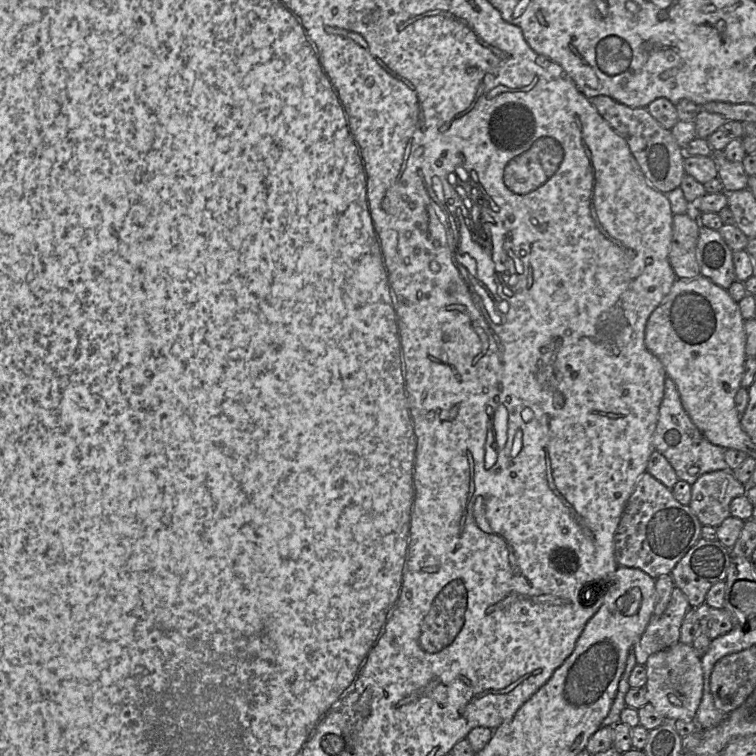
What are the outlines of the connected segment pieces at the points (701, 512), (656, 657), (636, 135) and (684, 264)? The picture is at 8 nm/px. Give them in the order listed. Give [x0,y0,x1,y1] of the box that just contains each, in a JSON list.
[[689,470,747,528],[645,642,703,721],[588,95,684,194],[669,214,701,279]]

